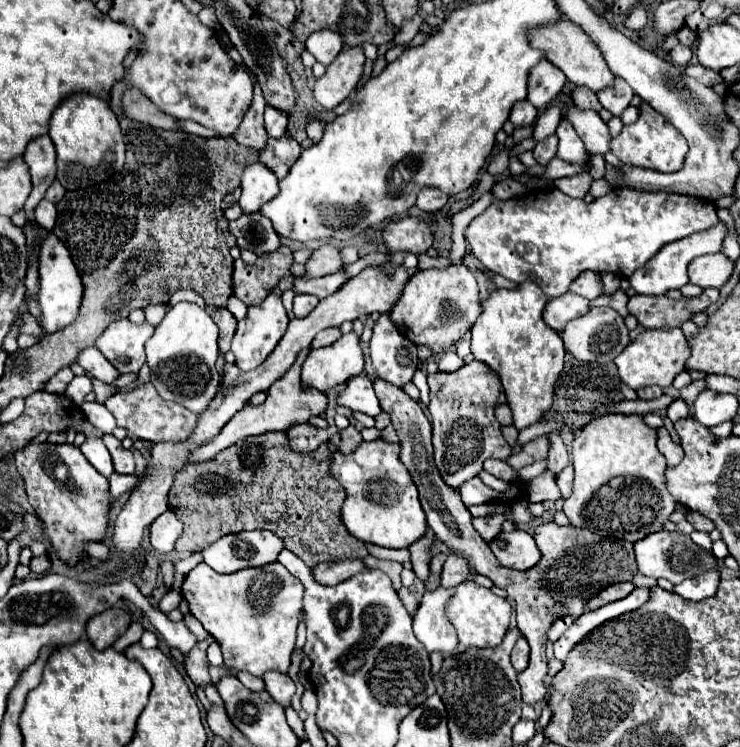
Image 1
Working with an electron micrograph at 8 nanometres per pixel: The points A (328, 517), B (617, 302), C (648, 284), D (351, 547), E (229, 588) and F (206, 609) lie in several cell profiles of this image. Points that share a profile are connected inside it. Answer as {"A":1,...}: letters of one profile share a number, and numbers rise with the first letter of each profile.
{"A":1,"B":2,"C":3,"D":1,"E":4,"F":4}

